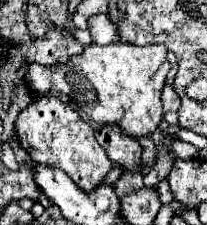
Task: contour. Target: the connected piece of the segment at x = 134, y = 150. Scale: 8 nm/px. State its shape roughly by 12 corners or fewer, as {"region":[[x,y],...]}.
{"region":[[111,125],[97,129],[107,157],[127,171],[143,167],[141,145]]}

